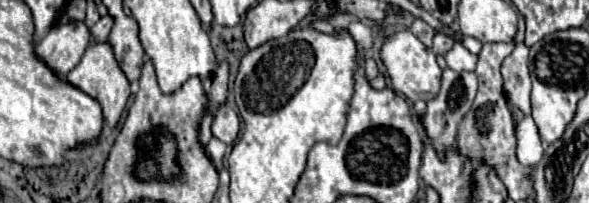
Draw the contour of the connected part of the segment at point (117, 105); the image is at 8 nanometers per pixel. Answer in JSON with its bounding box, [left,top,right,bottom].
[66,43,130,129]

